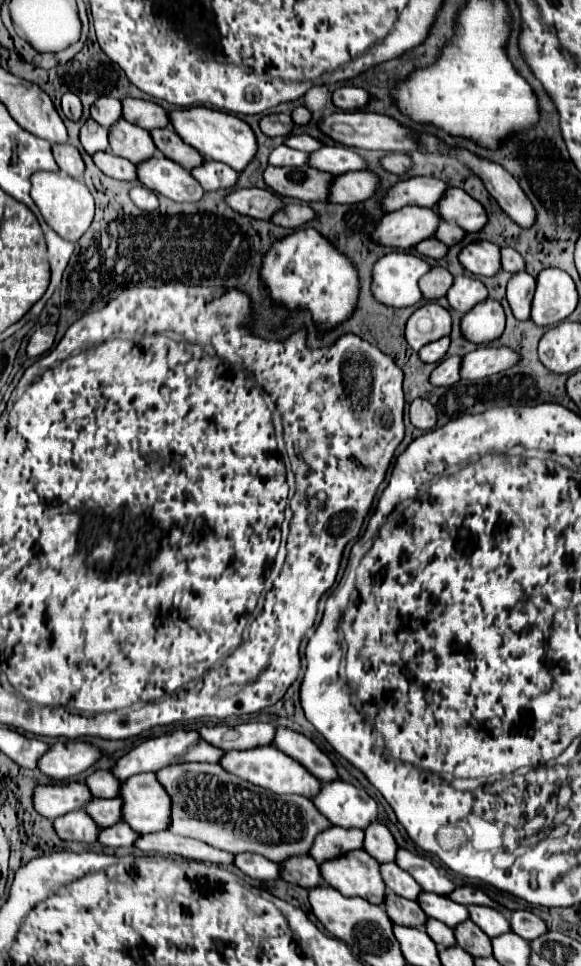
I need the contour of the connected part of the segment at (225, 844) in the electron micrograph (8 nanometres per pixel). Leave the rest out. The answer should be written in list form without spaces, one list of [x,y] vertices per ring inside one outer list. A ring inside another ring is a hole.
[[[184,764],[184,766],[166,766],[164,770],[156,772],[160,778],[162,786],[172,794],[172,826],[170,832],[202,840],[214,848],[232,852],[232,854],[242,854],[242,852],[252,852],[260,854],[272,862],[284,862],[292,856],[302,856],[308,854],[312,848],[314,838],[332,828],[332,822],[324,818],[324,814],[312,804],[310,798],[300,798],[300,796],[280,796],[272,794],[270,790],[264,790],[260,786],[254,786],[230,772],[226,772],[220,764]]]

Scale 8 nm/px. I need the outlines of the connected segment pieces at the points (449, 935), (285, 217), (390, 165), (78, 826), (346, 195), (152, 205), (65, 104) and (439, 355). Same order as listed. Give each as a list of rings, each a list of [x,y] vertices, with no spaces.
[[[430,918],[428,924],[426,924],[426,932],[440,946],[456,946],[454,930],[450,926],[446,926],[444,922],[438,922],[438,920],[432,920]]]
[[[290,204],[284,206],[284,210],[280,210],[280,214],[276,214],[276,218],[272,218],[272,222],[284,226],[284,228],[300,228],[308,222],[312,222],[316,218],[316,212],[306,206],[306,204]]]
[[[398,152],[398,154],[386,154],[382,158],[382,166],[388,170],[388,172],[394,172],[394,174],[404,174],[412,168],[412,160],[408,154],[404,152]]]
[[[74,810],[72,814],[64,814],[54,820],[54,828],[62,840],[76,840],[76,842],[96,842],[102,830],[86,810]]]
[[[348,172],[334,178],[330,200],[334,204],[354,204],[368,200],[380,188],[380,176],[374,172]]]
[[[134,186],[130,190],[130,198],[142,210],[156,210],[158,208],[158,196],[156,196],[156,192],[152,192],[146,186]]]
[[[72,92],[64,94],[62,96],[62,112],[70,120],[80,120],[80,116],[82,116],[82,102],[80,102],[80,98],[76,94],[72,94]]]
[[[440,338],[438,342],[432,342],[432,344],[424,346],[424,350],[420,350],[418,354],[424,362],[440,362],[446,356],[448,346],[450,346],[450,338]]]

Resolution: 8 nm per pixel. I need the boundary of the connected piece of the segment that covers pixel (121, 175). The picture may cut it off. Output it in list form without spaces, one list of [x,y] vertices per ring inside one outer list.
[[[100,152],[100,154],[94,154],[92,156],[94,158],[94,162],[96,162],[96,166],[106,174],[106,176],[110,176],[110,178],[116,178],[116,180],[130,180],[130,182],[134,182],[134,180],[138,180],[136,178],[136,164],[132,164],[130,160],[126,160],[126,158],[120,158],[120,156],[116,156],[116,154],[112,154],[112,152]]]

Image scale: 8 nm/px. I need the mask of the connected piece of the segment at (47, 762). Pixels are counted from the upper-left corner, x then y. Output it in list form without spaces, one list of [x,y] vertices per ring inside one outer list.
[[[56,742],[48,754],[40,758],[38,768],[54,780],[66,780],[88,770],[100,756],[102,752],[88,742]]]

